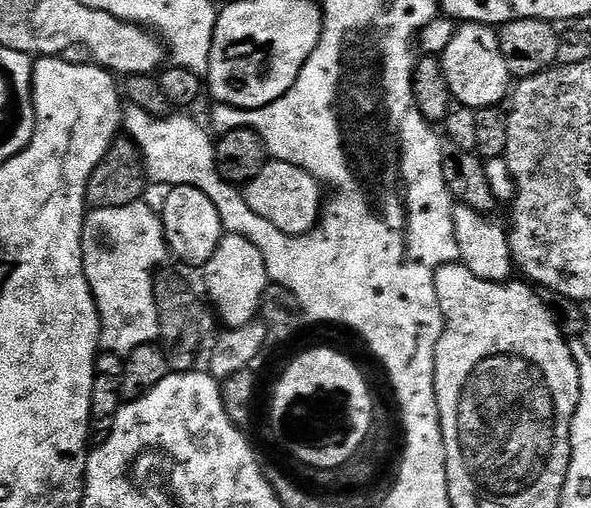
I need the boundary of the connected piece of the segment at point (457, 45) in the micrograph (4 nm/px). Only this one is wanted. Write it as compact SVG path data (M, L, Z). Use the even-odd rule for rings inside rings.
M462 22L440 57L444 80L448 80L451 99L457 105L476 111L489 106L502 106L507 101L512 90L512 75L508 63L504 61L504 52L500 52L495 27L479 22Z

